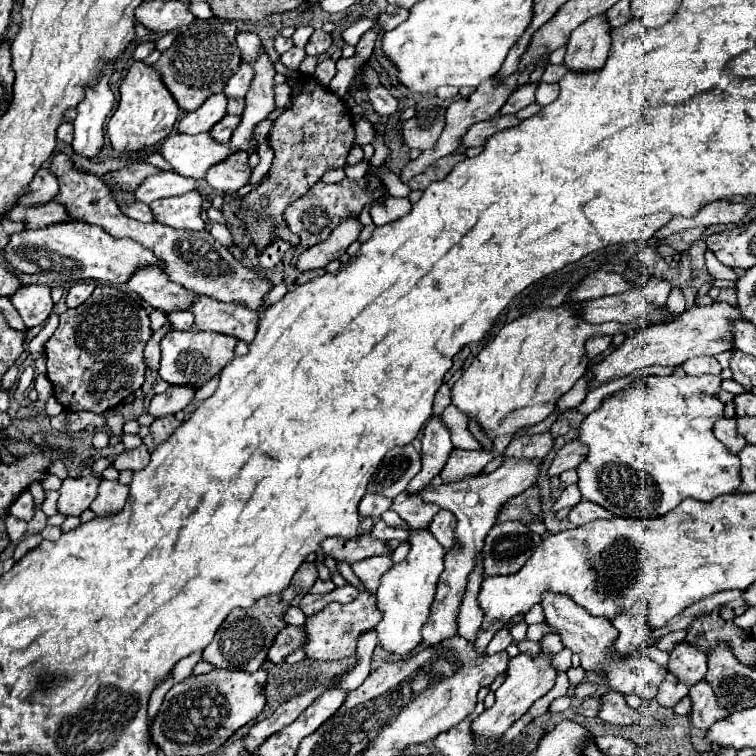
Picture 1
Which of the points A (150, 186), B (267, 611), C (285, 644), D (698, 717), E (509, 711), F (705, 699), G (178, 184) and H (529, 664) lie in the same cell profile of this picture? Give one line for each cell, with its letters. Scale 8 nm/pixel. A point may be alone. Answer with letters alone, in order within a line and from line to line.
A G
B
C
D F
E H

